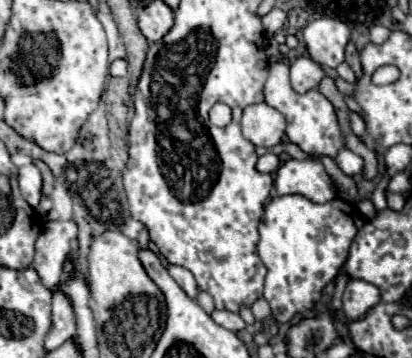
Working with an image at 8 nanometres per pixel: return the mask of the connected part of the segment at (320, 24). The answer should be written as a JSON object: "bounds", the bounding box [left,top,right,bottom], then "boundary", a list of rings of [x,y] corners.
{"bounds":[304,17,350,67],"boundary":[[[320,17],[304,27],[304,41],[308,53],[324,67],[338,67],[344,61],[344,49],[348,39],[350,29],[340,19]]]}

